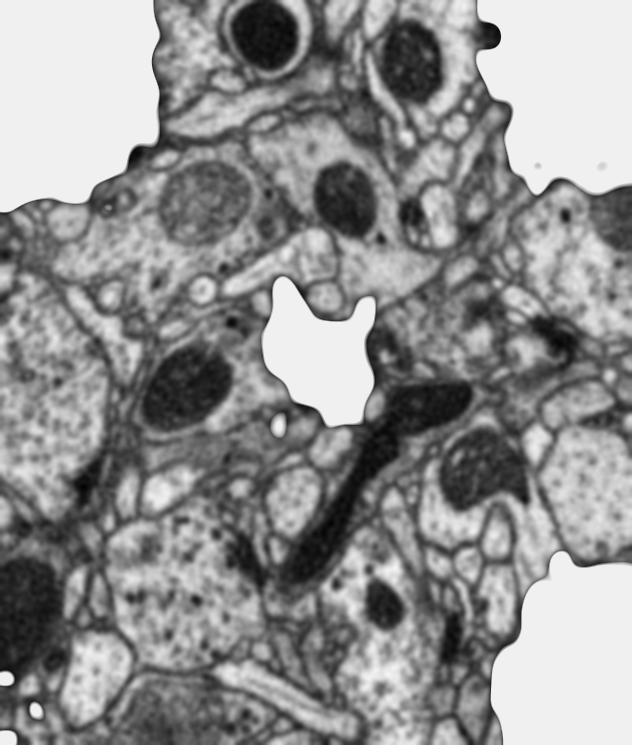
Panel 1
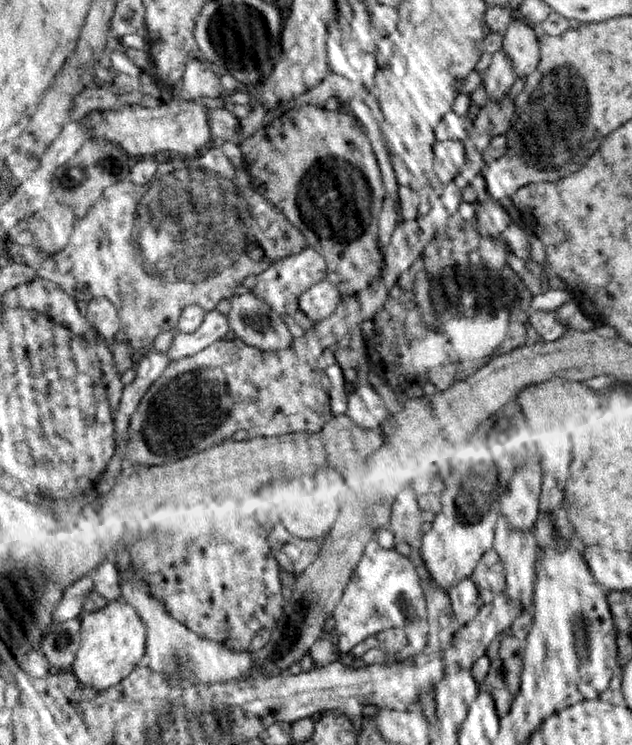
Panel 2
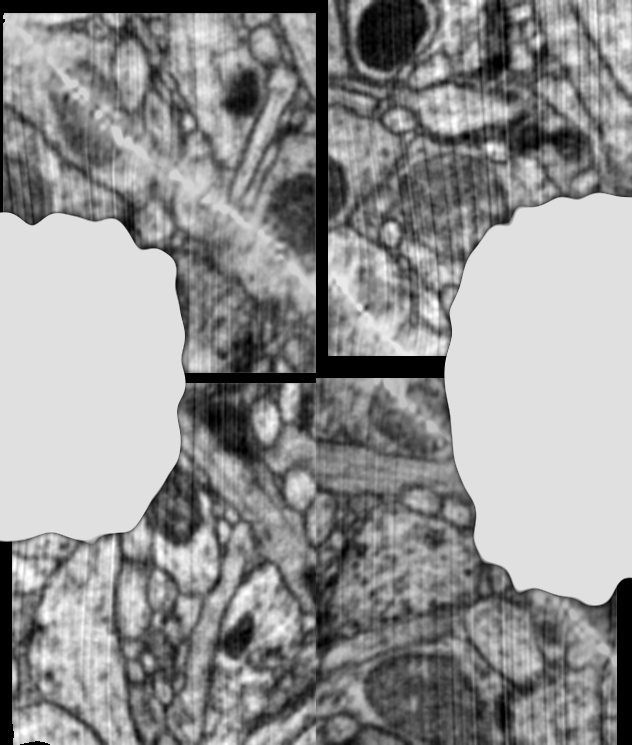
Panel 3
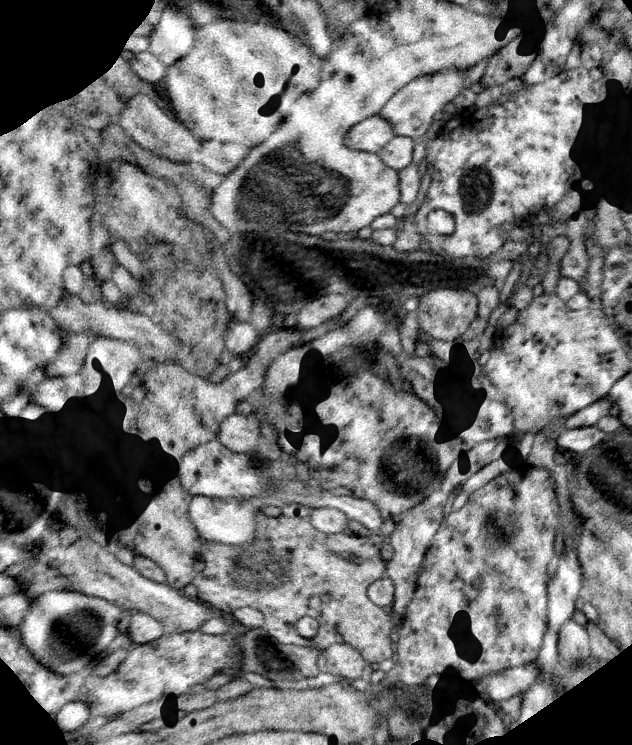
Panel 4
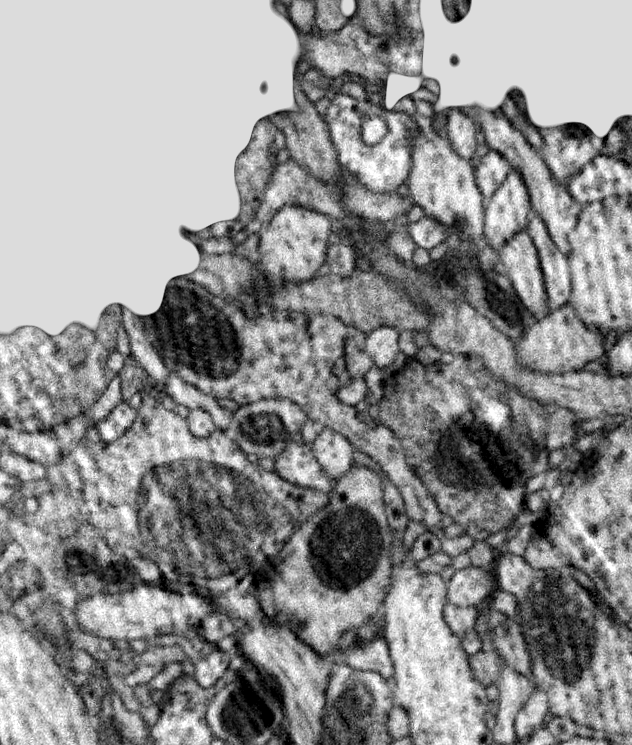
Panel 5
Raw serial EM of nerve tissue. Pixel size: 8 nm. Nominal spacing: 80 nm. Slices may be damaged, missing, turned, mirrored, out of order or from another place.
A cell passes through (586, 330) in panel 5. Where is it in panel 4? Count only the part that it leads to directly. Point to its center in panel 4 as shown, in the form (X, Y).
(149, 125)

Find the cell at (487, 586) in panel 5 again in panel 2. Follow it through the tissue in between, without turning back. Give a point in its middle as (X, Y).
(448, 156)

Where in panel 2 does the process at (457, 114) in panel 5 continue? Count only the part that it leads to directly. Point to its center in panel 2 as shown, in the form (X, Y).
(464, 596)

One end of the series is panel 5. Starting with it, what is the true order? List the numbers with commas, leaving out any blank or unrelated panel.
5, 2, 3, 1, 4

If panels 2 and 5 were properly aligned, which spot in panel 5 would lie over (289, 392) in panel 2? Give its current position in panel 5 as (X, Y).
(299, 355)

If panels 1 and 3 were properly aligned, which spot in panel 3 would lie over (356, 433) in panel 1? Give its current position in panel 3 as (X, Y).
(284, 466)

